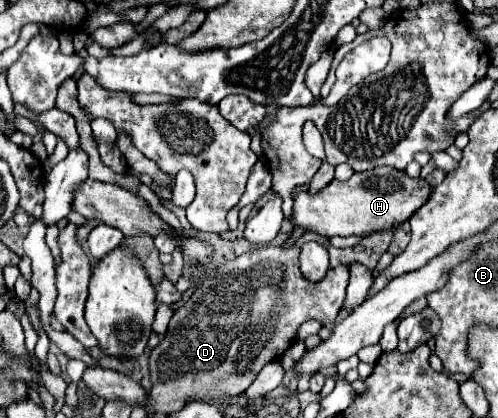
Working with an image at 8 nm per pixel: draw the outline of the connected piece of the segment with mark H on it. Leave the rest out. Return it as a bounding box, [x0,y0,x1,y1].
[290,167,432,237]

